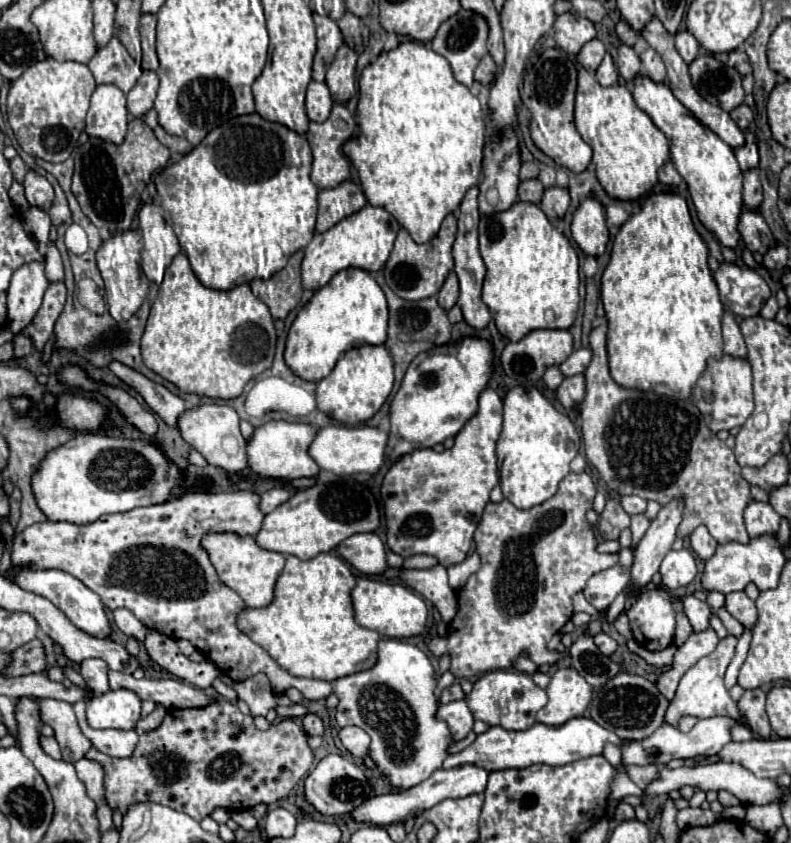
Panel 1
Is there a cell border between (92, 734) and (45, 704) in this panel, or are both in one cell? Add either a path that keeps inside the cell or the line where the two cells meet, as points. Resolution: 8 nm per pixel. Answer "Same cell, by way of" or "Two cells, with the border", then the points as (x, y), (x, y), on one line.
Two cells, with the border (73, 704), (76, 717), (78, 718), (79, 726), (82, 728), (83, 734), (92, 742), (93, 748)

